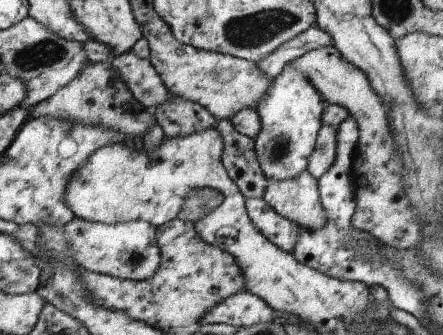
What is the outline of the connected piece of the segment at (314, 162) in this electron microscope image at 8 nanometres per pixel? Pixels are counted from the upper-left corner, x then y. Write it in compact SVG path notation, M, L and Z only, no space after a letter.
M322 126L318 131L316 144L312 154L308 157L307 169L318 180L322 174L334 164L337 153L338 127Z

